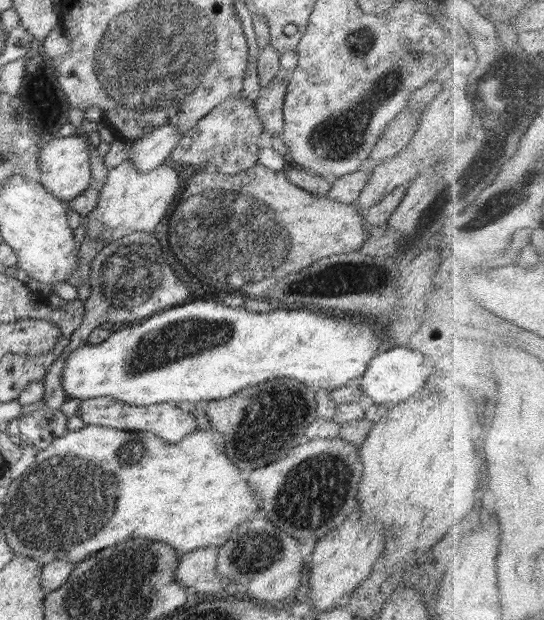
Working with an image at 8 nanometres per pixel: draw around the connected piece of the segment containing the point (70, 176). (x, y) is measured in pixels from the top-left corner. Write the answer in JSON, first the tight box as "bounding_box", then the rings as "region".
{"bounding_box":[39,133,94,201],"region":[[[80,133],[69,137],[47,137],[40,148],[39,178],[48,193],[58,200],[71,201],[94,184],[90,173],[90,144],[88,138]]]}

